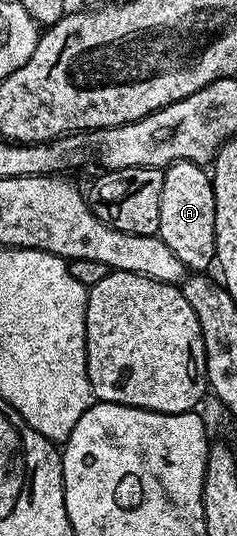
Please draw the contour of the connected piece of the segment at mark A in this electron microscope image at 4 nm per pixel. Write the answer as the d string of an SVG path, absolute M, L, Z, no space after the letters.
M175 162L163 170L159 239L191 272L207 272L215 262L215 188L213 178L197 162Z

